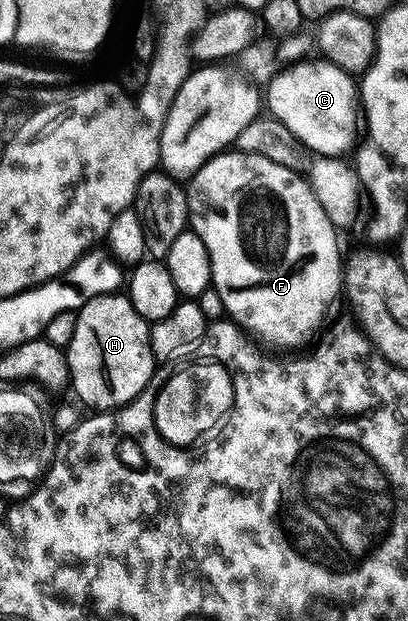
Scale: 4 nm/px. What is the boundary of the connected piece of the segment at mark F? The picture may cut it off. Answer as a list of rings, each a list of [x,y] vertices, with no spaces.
[[[235,150],[216,154],[209,159],[196,174],[190,175],[185,186],[189,228],[197,236],[201,236],[201,241],[205,243],[205,252],[209,252],[211,286],[221,296],[221,304],[225,304],[226,317],[256,339],[264,343],[272,342],[275,346],[299,346],[307,341],[310,343],[316,337],[315,329],[322,324],[323,317],[330,312],[331,305],[335,302],[335,297],[338,294],[340,297],[345,286],[345,258],[344,255],[339,255],[339,238],[335,235],[338,234],[337,227],[331,223],[329,216],[325,216],[325,208],[321,208],[321,200],[317,200],[317,196],[311,191],[310,181],[304,175],[302,178],[299,173],[298,169],[290,170],[281,164],[273,164],[273,160],[265,160],[265,156]]]

